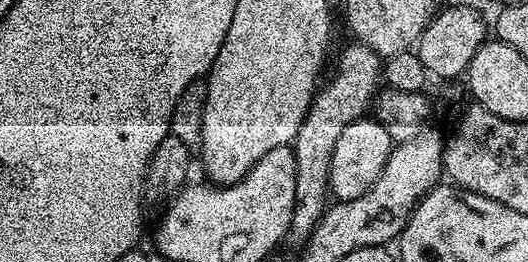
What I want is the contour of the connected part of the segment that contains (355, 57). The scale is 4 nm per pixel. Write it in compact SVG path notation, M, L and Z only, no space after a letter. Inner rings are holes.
M350 45L340 52L331 79L324 86L322 83L316 89L309 112L293 143L297 164L297 192L289 238L296 244L306 242L313 228L317 228L317 224L323 219L323 212L329 205L331 157L335 141L339 139L348 122L356 122L372 109L381 89L384 59L377 52L370 50L368 46Z

